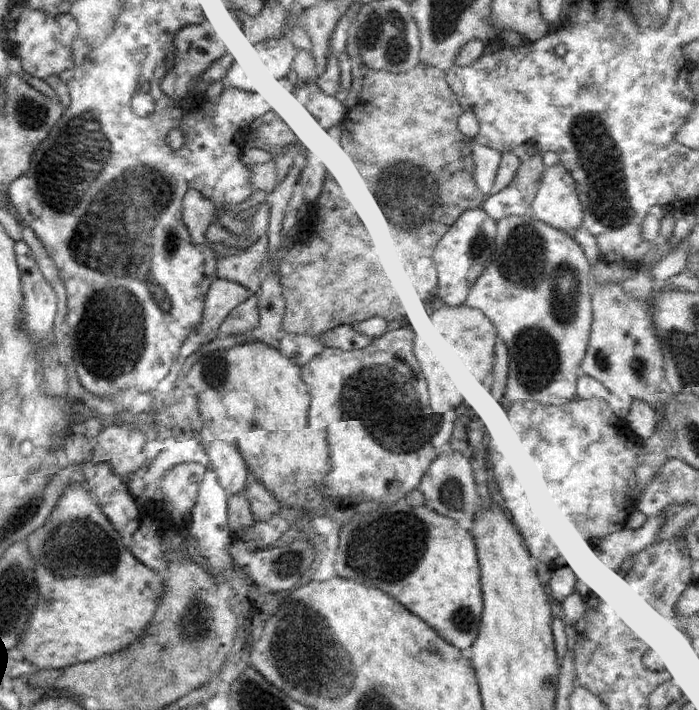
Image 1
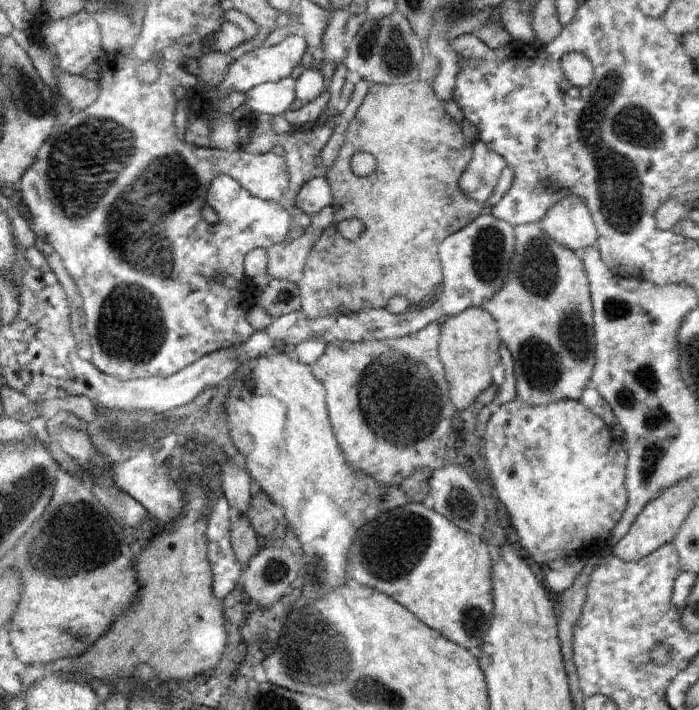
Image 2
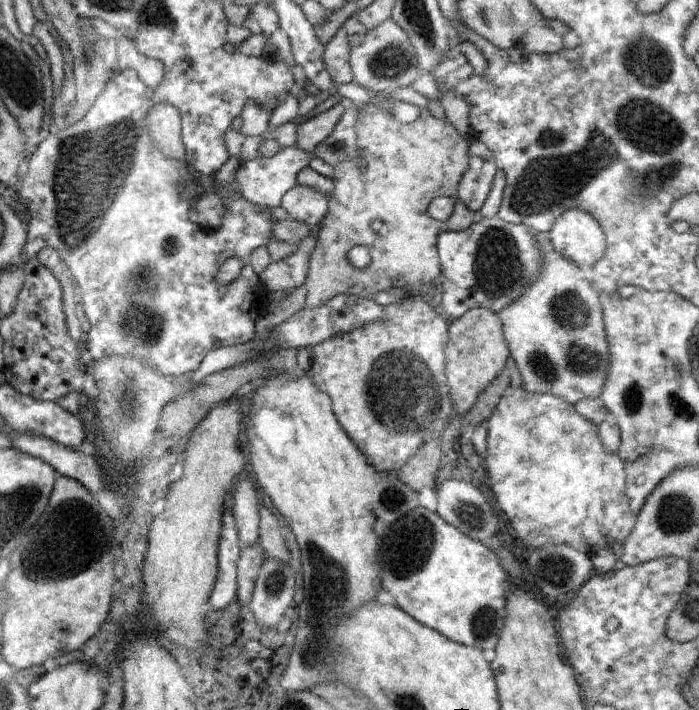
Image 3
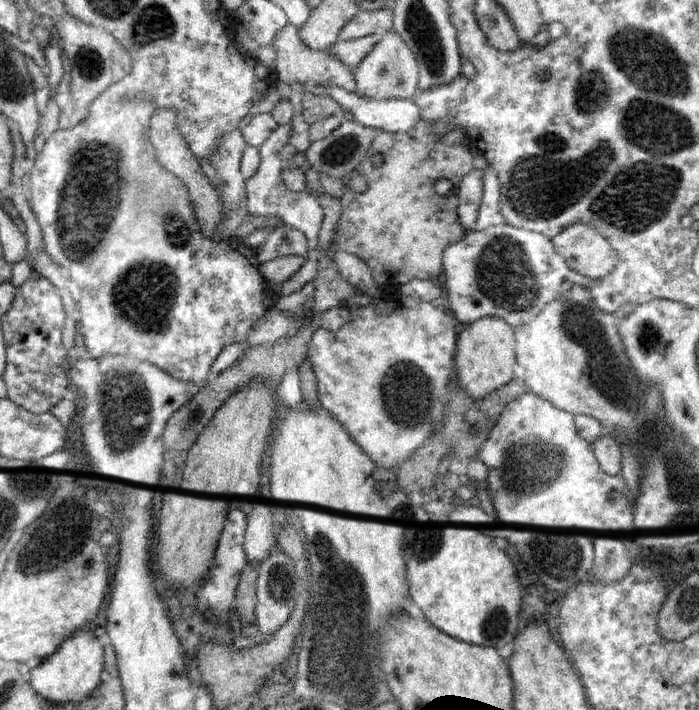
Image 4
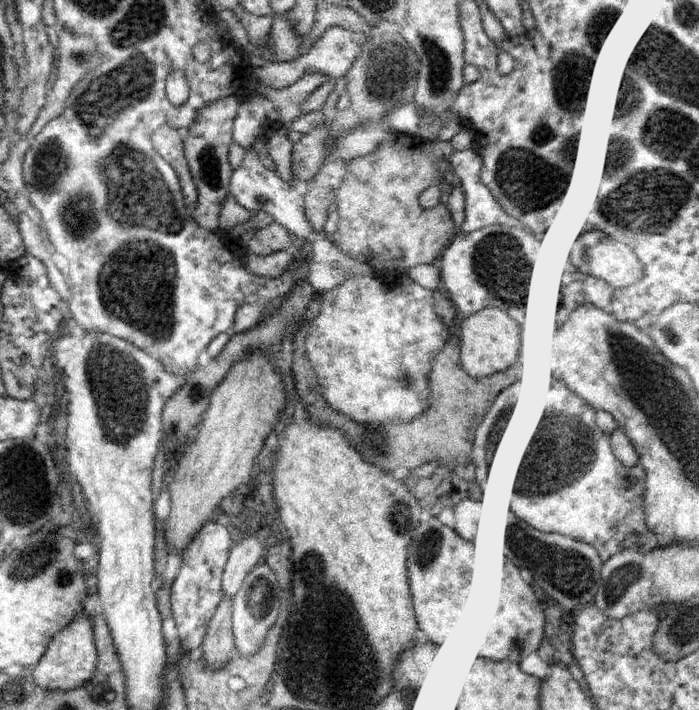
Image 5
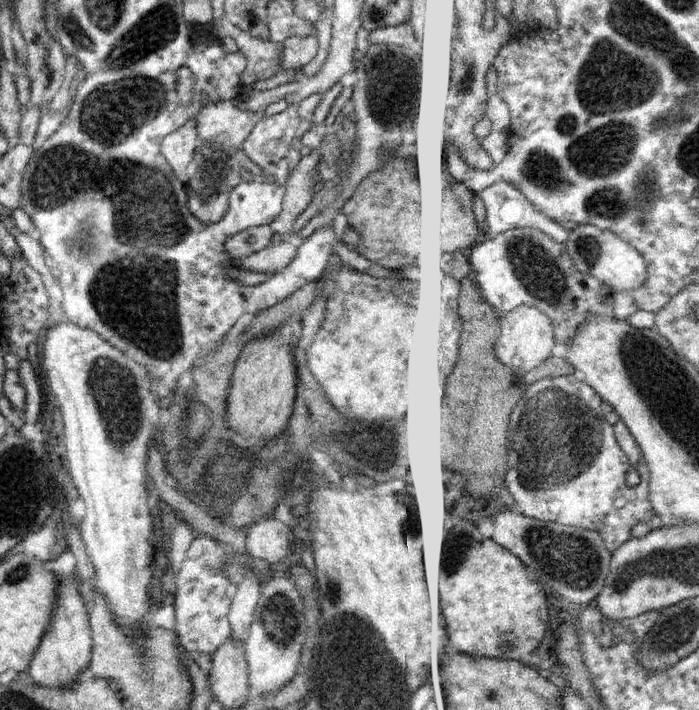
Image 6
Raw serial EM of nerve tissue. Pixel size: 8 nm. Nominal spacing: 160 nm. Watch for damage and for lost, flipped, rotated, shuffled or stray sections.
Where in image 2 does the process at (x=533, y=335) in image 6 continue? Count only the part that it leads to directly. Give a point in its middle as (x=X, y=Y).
(x=469, y=347)

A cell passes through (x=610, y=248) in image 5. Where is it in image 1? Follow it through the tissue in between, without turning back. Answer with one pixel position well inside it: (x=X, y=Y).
(x=557, y=204)

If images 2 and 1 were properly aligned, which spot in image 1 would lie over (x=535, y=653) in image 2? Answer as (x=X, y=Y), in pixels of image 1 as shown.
(x=535, y=658)

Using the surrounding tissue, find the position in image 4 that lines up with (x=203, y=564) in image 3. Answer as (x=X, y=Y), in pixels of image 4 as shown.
(x=204, y=550)

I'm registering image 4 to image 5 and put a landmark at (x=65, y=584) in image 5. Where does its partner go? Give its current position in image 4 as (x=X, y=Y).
(x=70, y=576)

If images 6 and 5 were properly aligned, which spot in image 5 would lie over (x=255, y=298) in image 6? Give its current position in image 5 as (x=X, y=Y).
(x=253, y=286)

